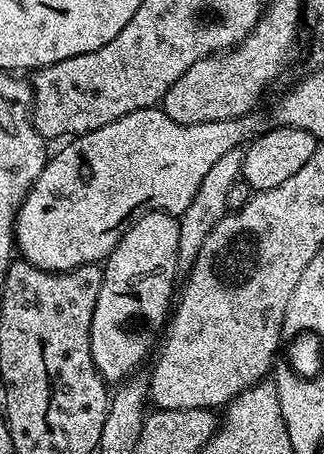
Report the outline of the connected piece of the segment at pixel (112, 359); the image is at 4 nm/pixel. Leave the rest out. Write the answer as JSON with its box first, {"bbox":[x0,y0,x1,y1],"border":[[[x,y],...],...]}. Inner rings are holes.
{"bbox":[90,212,180,386],"border":[[[146,212],[142,216],[135,217],[132,225],[122,234],[122,238],[114,246],[114,250],[103,261],[104,281],[98,290],[98,298],[94,302],[94,314],[90,322],[90,354],[94,358],[94,366],[100,372],[100,377],[109,385],[116,386],[121,382],[134,376],[141,368],[142,360],[151,352],[152,347],[157,347],[158,341],[162,336],[162,329],[165,327],[166,319],[170,314],[170,307],[174,302],[174,288],[172,292],[172,279],[178,276],[176,271],[176,255],[178,254],[178,238],[180,237],[179,219],[171,212]]]}

